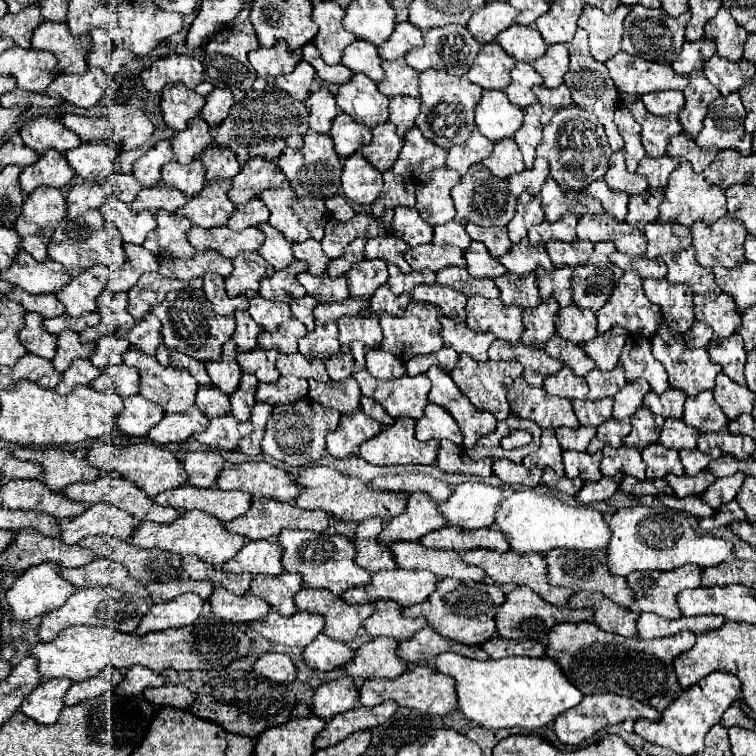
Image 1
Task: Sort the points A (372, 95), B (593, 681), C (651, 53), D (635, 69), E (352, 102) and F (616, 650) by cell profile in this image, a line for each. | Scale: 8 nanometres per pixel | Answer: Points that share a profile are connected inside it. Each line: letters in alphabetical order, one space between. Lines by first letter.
A E
B F
C
D

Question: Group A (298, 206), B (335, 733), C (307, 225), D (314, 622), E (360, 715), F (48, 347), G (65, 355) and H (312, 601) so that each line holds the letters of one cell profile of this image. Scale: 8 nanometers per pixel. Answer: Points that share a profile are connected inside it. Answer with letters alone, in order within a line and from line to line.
A C
B E
D
F
G
H

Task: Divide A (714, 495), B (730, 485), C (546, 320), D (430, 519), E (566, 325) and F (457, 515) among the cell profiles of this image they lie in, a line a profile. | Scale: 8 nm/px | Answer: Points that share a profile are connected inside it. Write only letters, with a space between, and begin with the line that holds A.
A B
C
D
E
F

